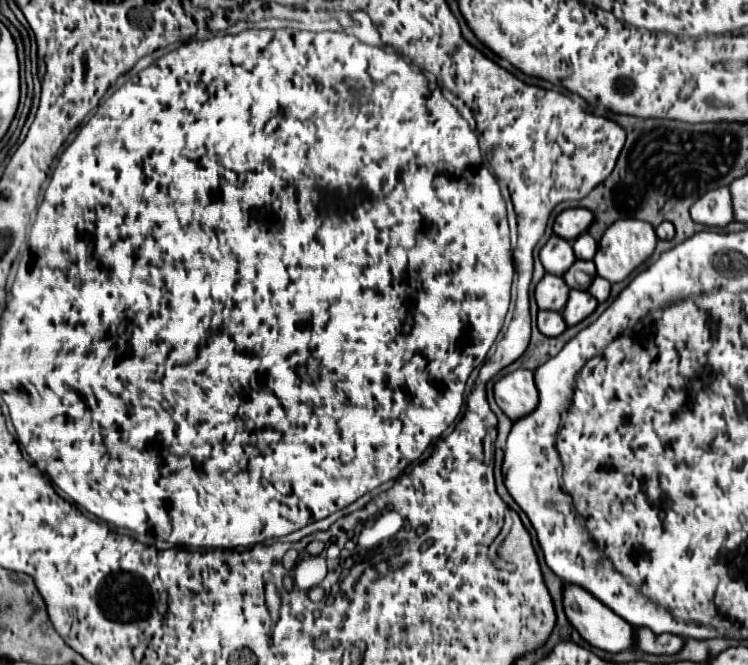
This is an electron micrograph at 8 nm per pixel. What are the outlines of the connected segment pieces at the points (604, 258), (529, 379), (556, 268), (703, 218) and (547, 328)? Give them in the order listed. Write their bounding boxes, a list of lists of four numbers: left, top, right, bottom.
[[594,219,658,283],[494,369,538,421],[540,235,576,275],[690,187,732,227],[538,311,566,337]]

